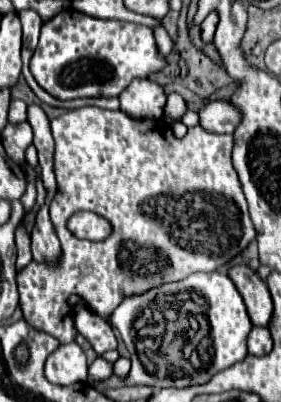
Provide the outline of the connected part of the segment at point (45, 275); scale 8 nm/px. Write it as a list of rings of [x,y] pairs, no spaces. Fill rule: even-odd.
[[[84,106],[84,108],[78,108],[78,110],[70,110],[58,118],[52,120],[52,136],[56,140],[56,154],[54,154],[54,170],[56,170],[56,180],[58,180],[58,194],[56,198],[52,200],[50,204],[50,220],[54,224],[54,230],[56,230],[56,236],[62,244],[62,260],[60,264],[56,266],[48,266],[48,264],[38,264],[38,262],[30,262],[24,270],[18,272],[18,290],[20,290],[20,308],[24,312],[24,320],[34,328],[34,330],[40,330],[40,332],[48,332],[50,336],[58,338],[60,342],[64,344],[70,344],[76,340],[78,336],[78,330],[74,326],[74,318],[72,318],[72,310],[68,306],[68,294],[78,294],[82,296],[82,300],[92,308],[92,312],[96,312],[98,316],[106,318],[106,314],[110,314],[124,298],[128,296],[134,296],[134,294],[142,294],[142,292],[148,292],[150,288],[156,288],[156,286],[162,286],[162,284],[168,284],[168,282],[178,282],[178,280],[184,280],[186,276],[194,274],[194,272],[212,272],[212,270],[218,270],[222,266],[226,266],[234,256],[238,256],[254,238],[256,238],[256,232],[254,232],[254,226],[252,226],[252,220],[250,220],[250,214],[248,214],[248,204],[246,204],[246,198],[242,194],[242,188],[240,188],[240,182],[238,182],[238,176],[236,176],[236,170],[232,166],[232,160],[230,160],[230,154],[232,154],[232,146],[234,146],[234,138],[230,134],[212,134],[212,132],[206,132],[202,126],[194,126],[194,128],[188,128],[188,134],[178,140],[174,134],[172,134],[172,128],[170,126],[162,126],[166,124],[164,120],[134,120],[130,116],[126,116],[124,112],[120,110],[102,110],[102,108],[96,108],[96,106]],[[184,196],[184,210],[180,212],[180,208],[176,206],[178,202],[182,202],[180,198]],[[80,210],[90,210],[90,212],[96,212],[104,218],[110,220],[112,224],[112,236],[106,238],[104,242],[90,242],[90,240],[80,240],[76,238],[70,230],[68,230],[68,218],[70,214],[74,212],[80,212]],[[148,246],[156,248],[156,252],[162,252],[162,256],[166,256],[166,262],[168,262],[168,268],[164,268],[162,276],[154,276],[154,272],[158,272],[158,268],[148,268],[148,260],[142,260],[144,256],[144,250],[148,250]]]

